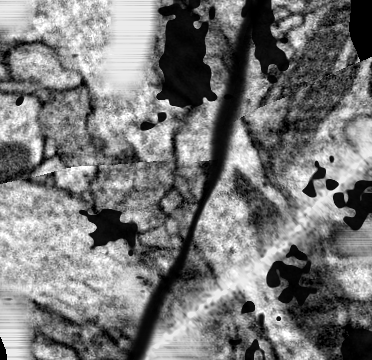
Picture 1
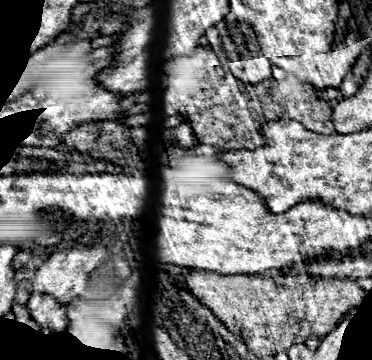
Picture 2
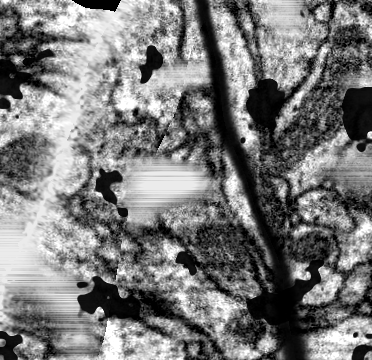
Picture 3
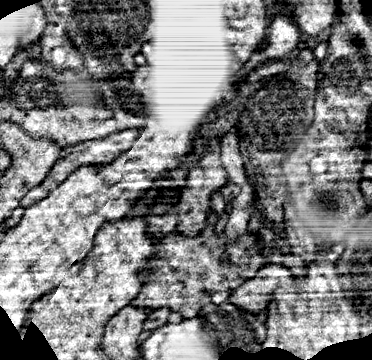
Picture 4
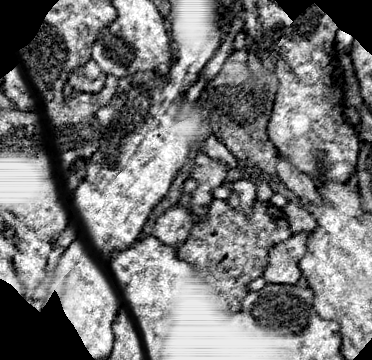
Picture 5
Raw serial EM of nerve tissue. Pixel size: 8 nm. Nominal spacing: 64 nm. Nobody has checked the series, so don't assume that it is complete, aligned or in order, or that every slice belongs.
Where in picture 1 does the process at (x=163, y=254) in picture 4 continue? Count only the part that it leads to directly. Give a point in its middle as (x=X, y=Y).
(x=125, y=191)

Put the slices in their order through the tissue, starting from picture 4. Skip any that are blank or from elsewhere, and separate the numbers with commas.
4, 5, 3, 2, 1

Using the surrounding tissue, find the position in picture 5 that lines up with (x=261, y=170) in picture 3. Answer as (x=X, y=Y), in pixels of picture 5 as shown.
(x=101, y=139)

